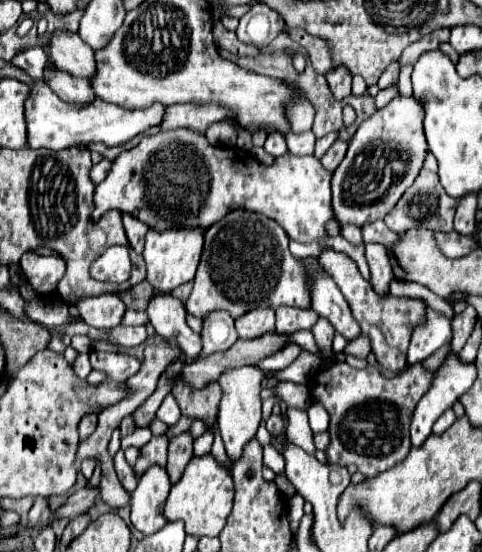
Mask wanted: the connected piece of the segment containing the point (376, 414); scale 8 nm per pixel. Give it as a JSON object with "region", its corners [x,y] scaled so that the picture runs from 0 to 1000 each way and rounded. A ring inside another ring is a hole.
{"region":[[[695,656],[678,670],[658,674],[658,681],[645,688],[645,717],[662,732],[670,732],[687,754],[687,801],[674,812],[678,841],[749,841],[749,848],[757,848],[757,862],[778,866],[782,859],[815,848],[824,837],[836,837],[853,815],[853,801],[844,790],[853,768],[853,746],[861,743],[873,717],[894,703],[898,681],[902,674],[882,670],[878,659],[857,659],[820,685],[790,681],[790,674],[774,663],[737,670],[716,656]]]}

